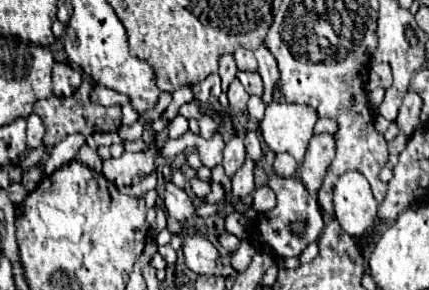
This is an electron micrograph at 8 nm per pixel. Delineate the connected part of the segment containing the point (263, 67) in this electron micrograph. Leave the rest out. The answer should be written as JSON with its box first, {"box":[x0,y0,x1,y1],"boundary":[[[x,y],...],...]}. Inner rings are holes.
{"box":[255,46,279,106],"boundary":[[[259,46],[255,50],[255,58],[259,62],[259,74],[263,78],[263,84],[265,84],[265,90],[263,90],[263,102],[265,106],[269,106],[273,102],[273,90],[275,90],[275,84],[279,80],[279,70],[277,70],[277,60],[273,58],[273,54],[265,48],[265,46]]]}

